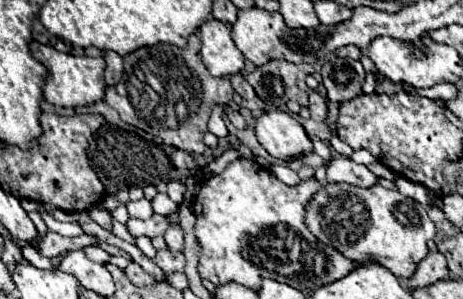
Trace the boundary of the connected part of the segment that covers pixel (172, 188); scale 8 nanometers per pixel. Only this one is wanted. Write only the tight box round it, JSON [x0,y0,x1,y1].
[168,180,186,204]

